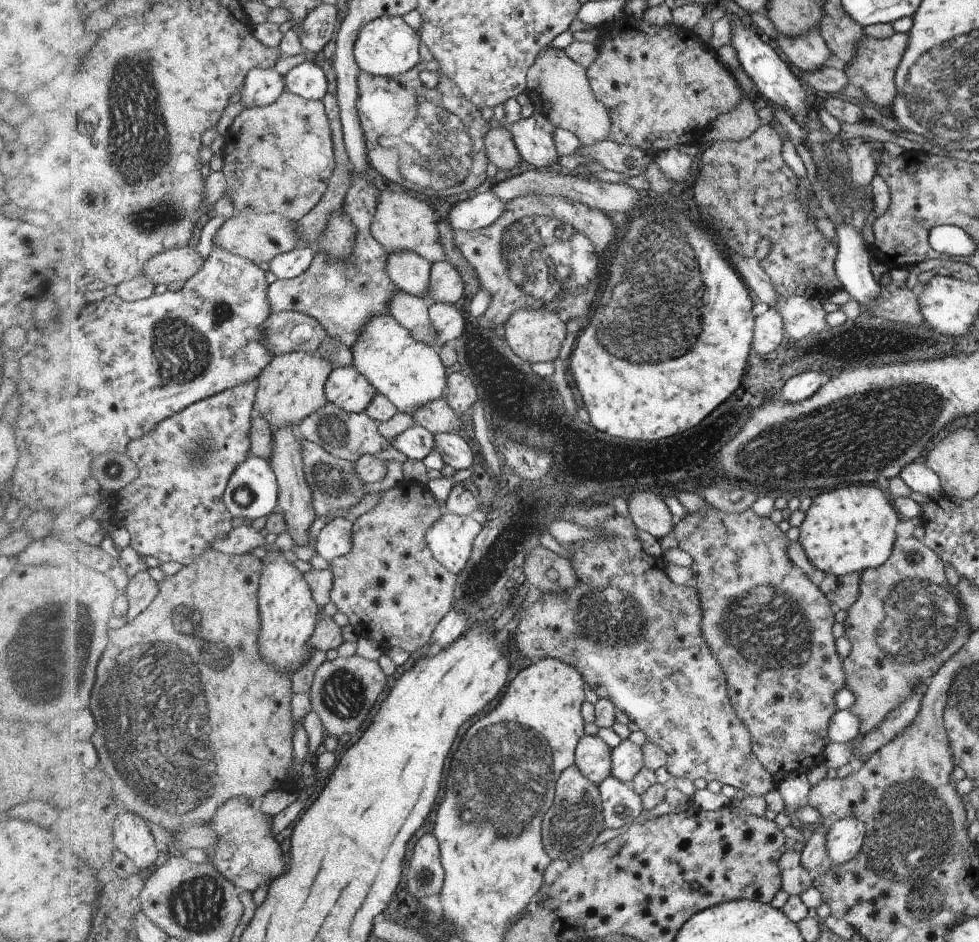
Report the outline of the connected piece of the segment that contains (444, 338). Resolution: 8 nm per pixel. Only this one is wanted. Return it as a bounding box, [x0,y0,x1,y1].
[428,303,465,349]

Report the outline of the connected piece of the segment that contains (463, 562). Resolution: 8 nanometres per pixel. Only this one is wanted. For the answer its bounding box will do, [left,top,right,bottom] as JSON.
[425,511,483,575]

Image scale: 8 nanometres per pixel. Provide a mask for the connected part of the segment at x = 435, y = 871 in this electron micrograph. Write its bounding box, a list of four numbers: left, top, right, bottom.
[408,834,444,900]

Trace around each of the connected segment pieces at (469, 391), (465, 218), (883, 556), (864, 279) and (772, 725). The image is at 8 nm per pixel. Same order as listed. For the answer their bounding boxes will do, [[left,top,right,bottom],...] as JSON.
[[444,370,477,417],[443,191,505,231],[800,485,898,577],[835,214,881,307],[672,507,845,783]]

